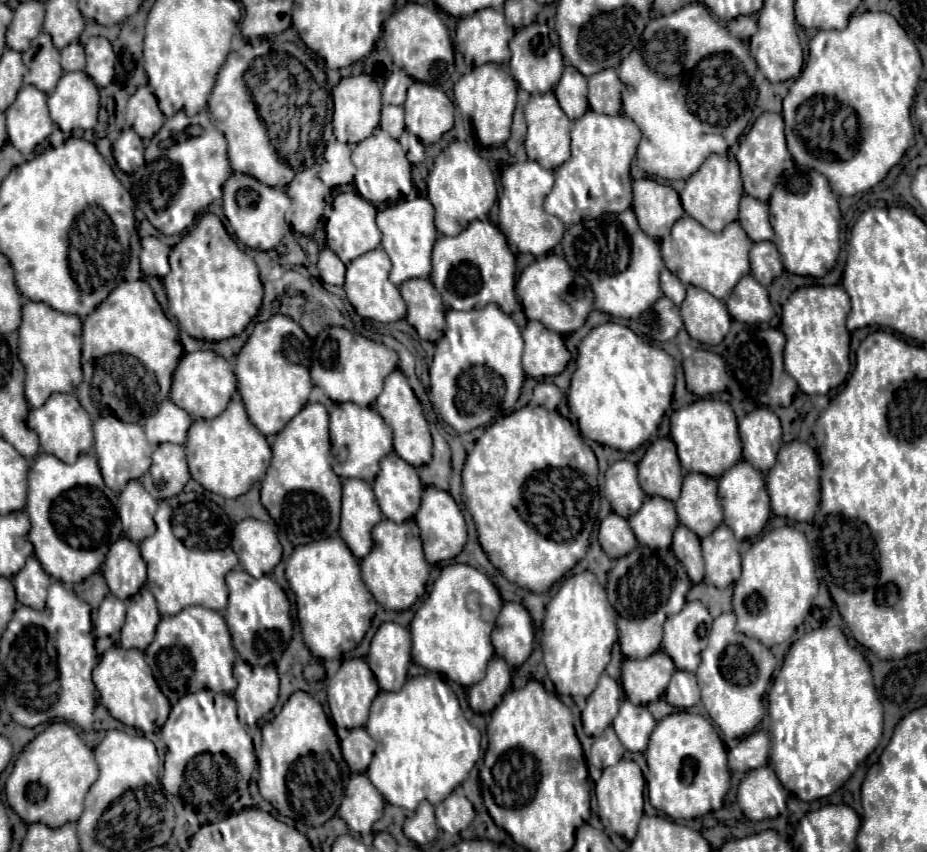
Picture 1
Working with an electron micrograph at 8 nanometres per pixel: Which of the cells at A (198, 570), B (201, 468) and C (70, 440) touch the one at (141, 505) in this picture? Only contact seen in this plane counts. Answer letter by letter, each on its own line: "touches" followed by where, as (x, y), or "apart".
A: touches (154, 523)
B: apart
C: apart

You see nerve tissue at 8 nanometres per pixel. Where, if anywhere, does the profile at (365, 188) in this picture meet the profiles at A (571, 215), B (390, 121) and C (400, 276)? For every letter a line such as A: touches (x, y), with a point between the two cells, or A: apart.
A: apart
B: touches (386, 131)
C: touches (398, 200)

